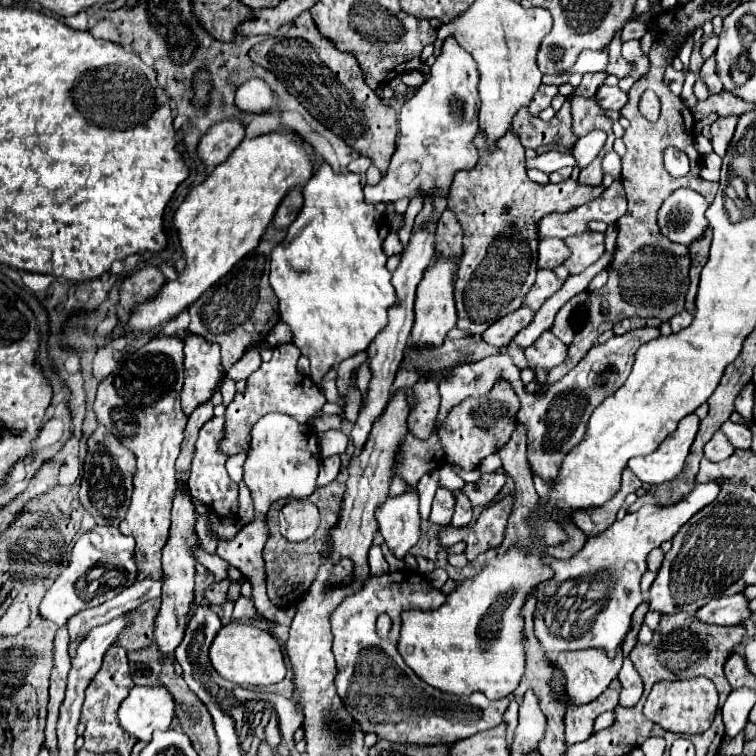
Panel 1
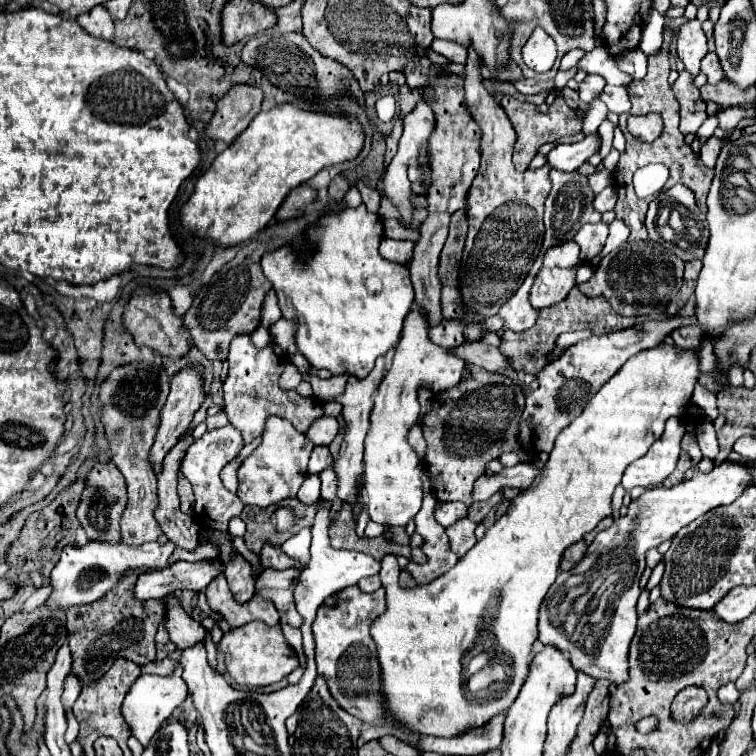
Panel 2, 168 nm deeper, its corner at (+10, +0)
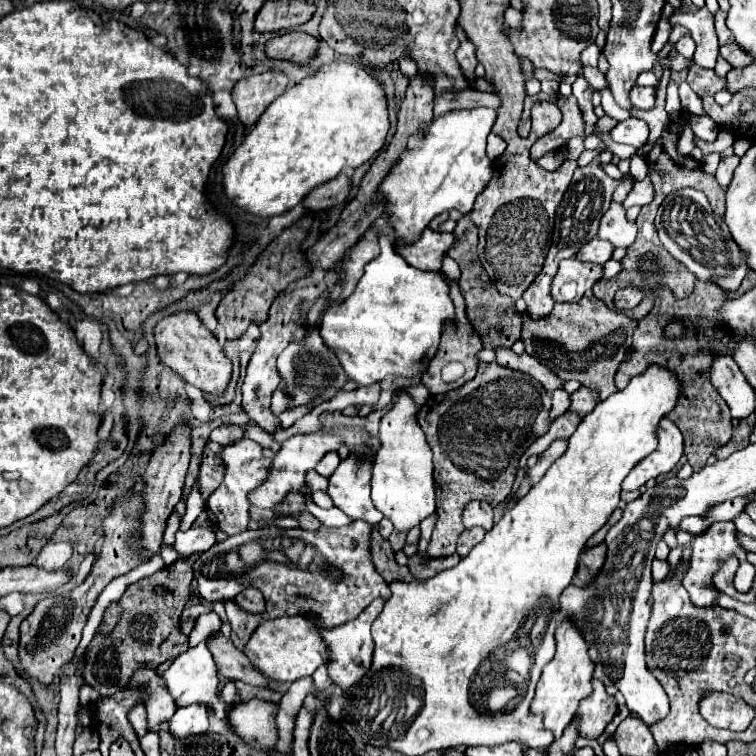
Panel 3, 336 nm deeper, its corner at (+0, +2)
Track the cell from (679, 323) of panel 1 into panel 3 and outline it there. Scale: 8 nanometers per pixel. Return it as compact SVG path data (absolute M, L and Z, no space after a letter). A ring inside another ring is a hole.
M717 357L713 361L711 383L729 405L733 419L747 419L755 413L755 391L747 385L741 369L731 357Z

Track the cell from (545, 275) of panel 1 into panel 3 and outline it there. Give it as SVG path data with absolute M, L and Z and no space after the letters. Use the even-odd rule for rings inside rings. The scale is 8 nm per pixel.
M565 259L553 279L553 299L557 303L575 303L603 277L603 265Z

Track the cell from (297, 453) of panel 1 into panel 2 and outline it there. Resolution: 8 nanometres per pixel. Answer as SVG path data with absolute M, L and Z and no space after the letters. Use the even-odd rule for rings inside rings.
M277 415L269 417L261 433L261 445L249 457L245 457L241 467L237 469L239 499L245 505L269 507L287 497L295 497L303 483L303 471L307 475L307 461L311 451L313 451L313 441L309 441L303 433L299 433L289 421Z

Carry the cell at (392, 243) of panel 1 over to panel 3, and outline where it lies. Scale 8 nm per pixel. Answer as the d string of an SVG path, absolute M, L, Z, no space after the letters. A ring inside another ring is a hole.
M425 229L421 239L413 245L399 245L397 251L401 257L415 269L421 271L441 271L443 257L449 253L449 249L455 245L453 233L435 233L431 229Z

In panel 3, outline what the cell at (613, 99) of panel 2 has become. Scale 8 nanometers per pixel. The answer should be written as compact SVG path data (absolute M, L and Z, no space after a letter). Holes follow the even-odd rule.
M639 87L631 89L631 103L637 109L651 109L655 105L655 87Z

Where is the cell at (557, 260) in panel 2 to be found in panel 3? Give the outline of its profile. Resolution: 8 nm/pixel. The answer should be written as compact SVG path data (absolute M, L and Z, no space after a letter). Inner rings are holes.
M595 237L591 243L587 243L579 253L577 253L577 259L579 261L591 261L591 263L605 263L611 259L615 247L613 243L607 243L599 237Z

